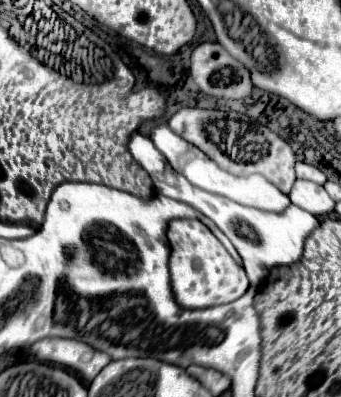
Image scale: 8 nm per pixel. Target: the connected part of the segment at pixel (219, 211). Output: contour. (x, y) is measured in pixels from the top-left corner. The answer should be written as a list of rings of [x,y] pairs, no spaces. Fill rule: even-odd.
[[[140,133],[132,135],[128,149],[130,149],[132,157],[148,171],[148,175],[152,177],[152,183],[154,183],[158,193],[162,193],[170,199],[182,201],[182,203],[194,207],[196,211],[202,211],[202,215],[206,215],[208,219],[212,219],[218,225],[218,229],[236,247],[238,255],[244,261],[244,269],[248,273],[248,279],[254,285],[258,285],[262,279],[266,279],[270,269],[296,263],[302,257],[306,235],[310,235],[320,225],[320,221],[312,213],[308,213],[308,211],[304,211],[296,205],[290,205],[284,213],[268,213],[268,211],[260,211],[260,209],[242,207],[242,205],[238,205],[238,203],[234,203],[226,197],[220,197],[220,195],[202,191],[198,187],[192,187],[182,175],[178,175],[166,163],[166,159],[154,147],[154,143],[148,137],[140,135]]]

